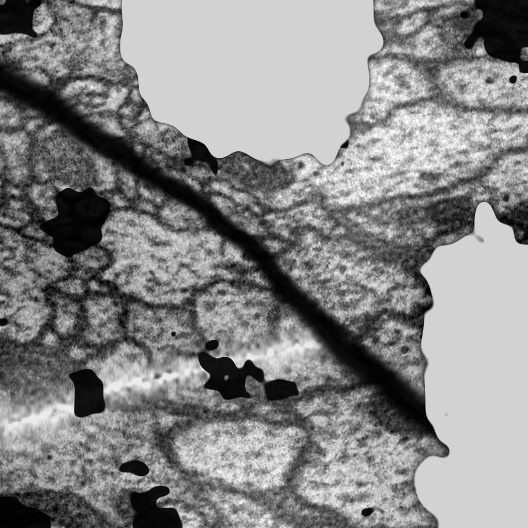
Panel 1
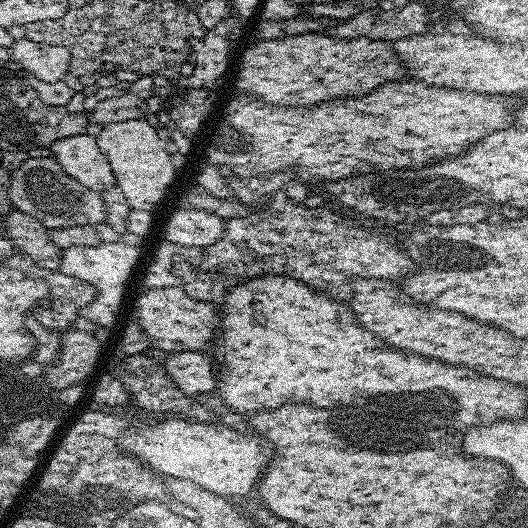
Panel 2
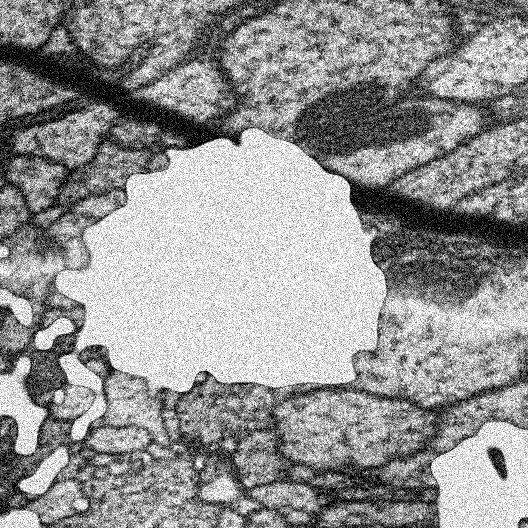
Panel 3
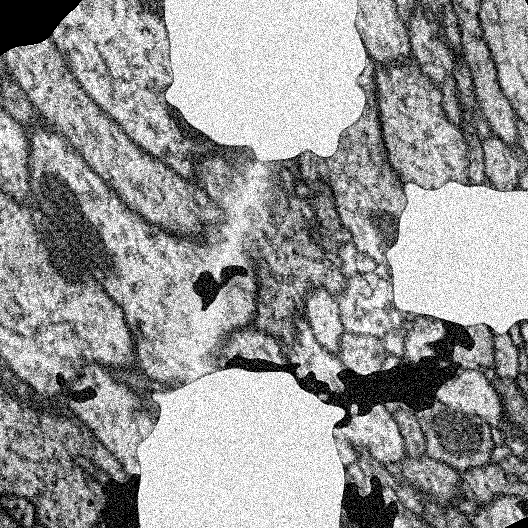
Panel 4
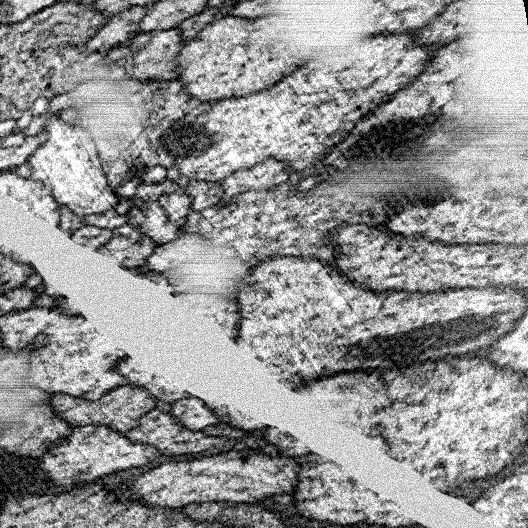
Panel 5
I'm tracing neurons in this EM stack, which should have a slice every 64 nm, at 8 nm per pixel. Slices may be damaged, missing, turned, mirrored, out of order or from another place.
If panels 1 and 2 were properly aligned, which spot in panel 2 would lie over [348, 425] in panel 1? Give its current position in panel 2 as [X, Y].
[321, 444]

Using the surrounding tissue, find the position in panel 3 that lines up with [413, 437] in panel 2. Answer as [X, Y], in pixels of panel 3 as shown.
[388, 91]

